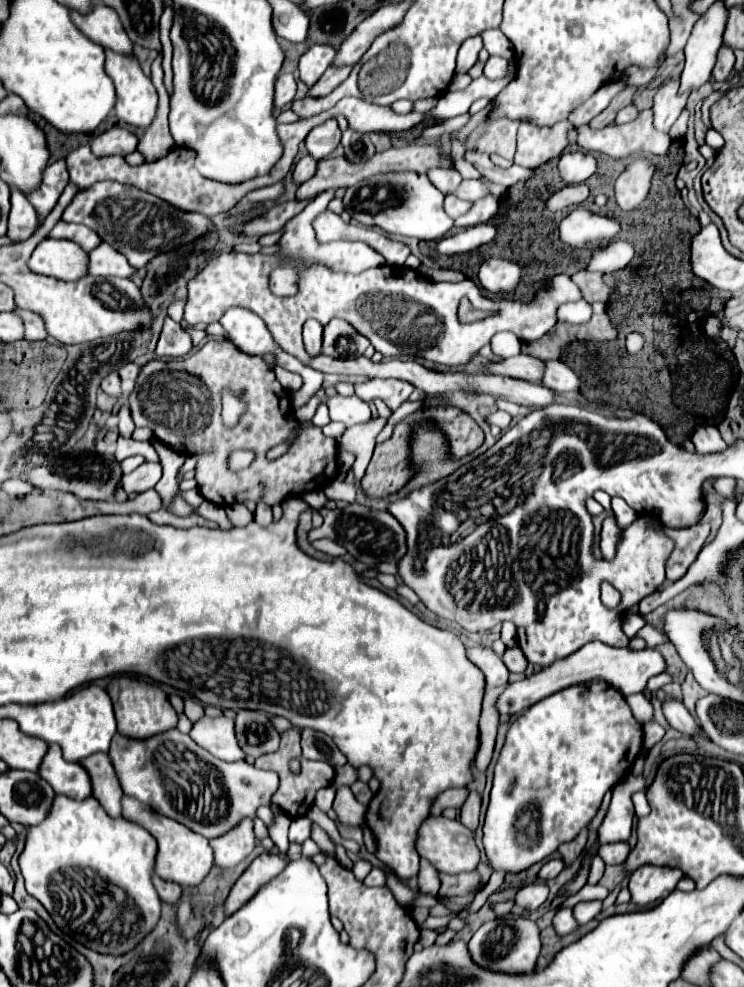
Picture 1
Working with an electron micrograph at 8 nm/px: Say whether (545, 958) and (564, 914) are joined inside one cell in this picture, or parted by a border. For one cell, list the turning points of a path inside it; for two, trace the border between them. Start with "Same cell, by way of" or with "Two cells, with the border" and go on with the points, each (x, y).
Two cells, with the border (553, 926), (555, 928), (555, 931), (560, 936), (573, 934), (573, 931), (578, 930), (580, 926)

